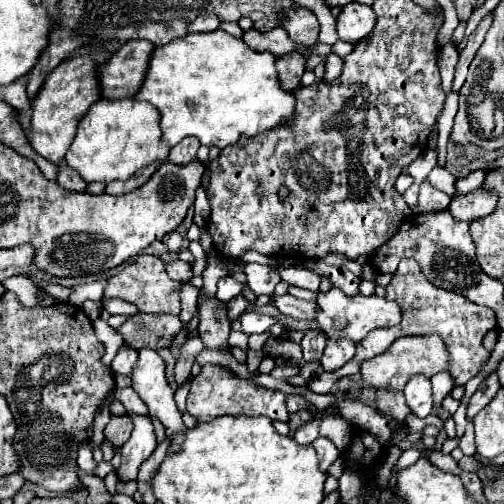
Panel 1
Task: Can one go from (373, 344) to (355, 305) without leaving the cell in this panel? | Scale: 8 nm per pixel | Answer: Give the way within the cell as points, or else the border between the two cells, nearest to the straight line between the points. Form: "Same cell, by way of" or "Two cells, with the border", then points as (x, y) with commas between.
Two cells, with the border (356, 343), (364, 340), (374, 329), (394, 326), (400, 322), (400, 306), (395, 301), (385, 298)

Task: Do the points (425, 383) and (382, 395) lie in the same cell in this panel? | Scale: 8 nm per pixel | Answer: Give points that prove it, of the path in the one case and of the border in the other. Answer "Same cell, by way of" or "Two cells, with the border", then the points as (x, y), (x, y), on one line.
Two cells, with the border (402, 391), (402, 393), (404, 393), (404, 397), (406, 398), (407, 406), (409, 406), (410, 411), (413, 411), (414, 415)

